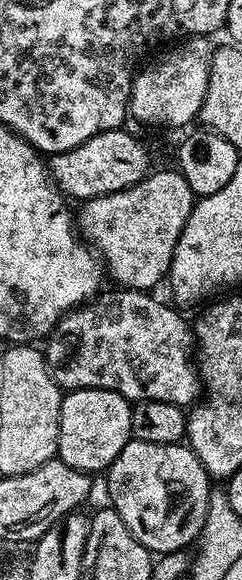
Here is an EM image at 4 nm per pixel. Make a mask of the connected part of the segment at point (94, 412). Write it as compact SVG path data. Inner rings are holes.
M80 388L74 392L66 391L61 397L61 413L59 414L59 438L57 439L56 459L64 462L80 472L90 474L104 473L119 458L123 446L127 446L133 435L131 430L131 414L133 413L130 401L118 392L99 390L98 388Z

